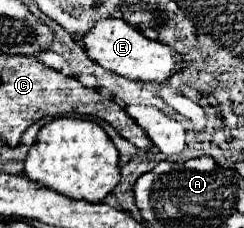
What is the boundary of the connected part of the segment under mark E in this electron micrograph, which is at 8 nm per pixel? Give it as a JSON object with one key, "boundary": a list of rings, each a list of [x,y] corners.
{"boundary":[[[114,17],[96,21],[94,27],[88,33],[84,33],[80,43],[82,43],[86,55],[94,63],[98,63],[104,69],[114,71],[122,77],[128,77],[128,79],[164,83],[172,73],[176,73],[180,69],[180,61],[182,61],[182,57],[172,47],[144,37],[140,29],[128,25],[124,19],[114,19]]]}

